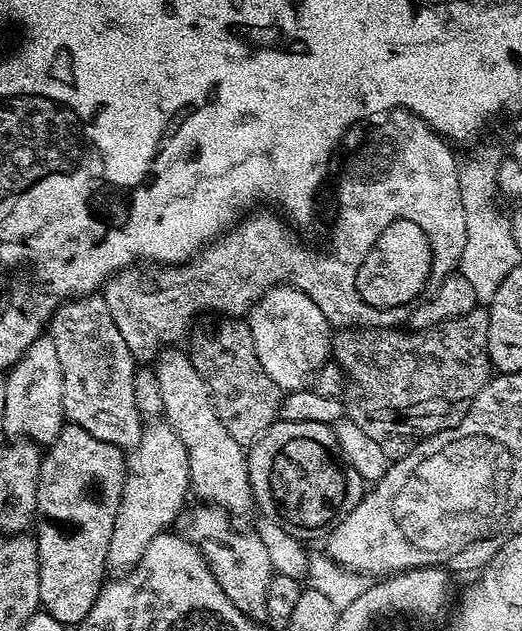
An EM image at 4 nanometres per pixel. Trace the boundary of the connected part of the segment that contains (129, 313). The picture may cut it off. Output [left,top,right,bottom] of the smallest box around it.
[102,218,389,361]

